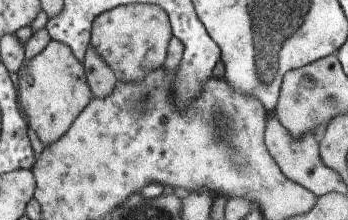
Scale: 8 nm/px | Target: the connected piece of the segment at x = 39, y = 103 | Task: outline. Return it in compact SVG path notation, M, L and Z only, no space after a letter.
M51 39L47 47L18 71L19 101L29 117L28 127L33 129L45 147L63 137L75 118L92 100L84 65L75 57L68 45Z

